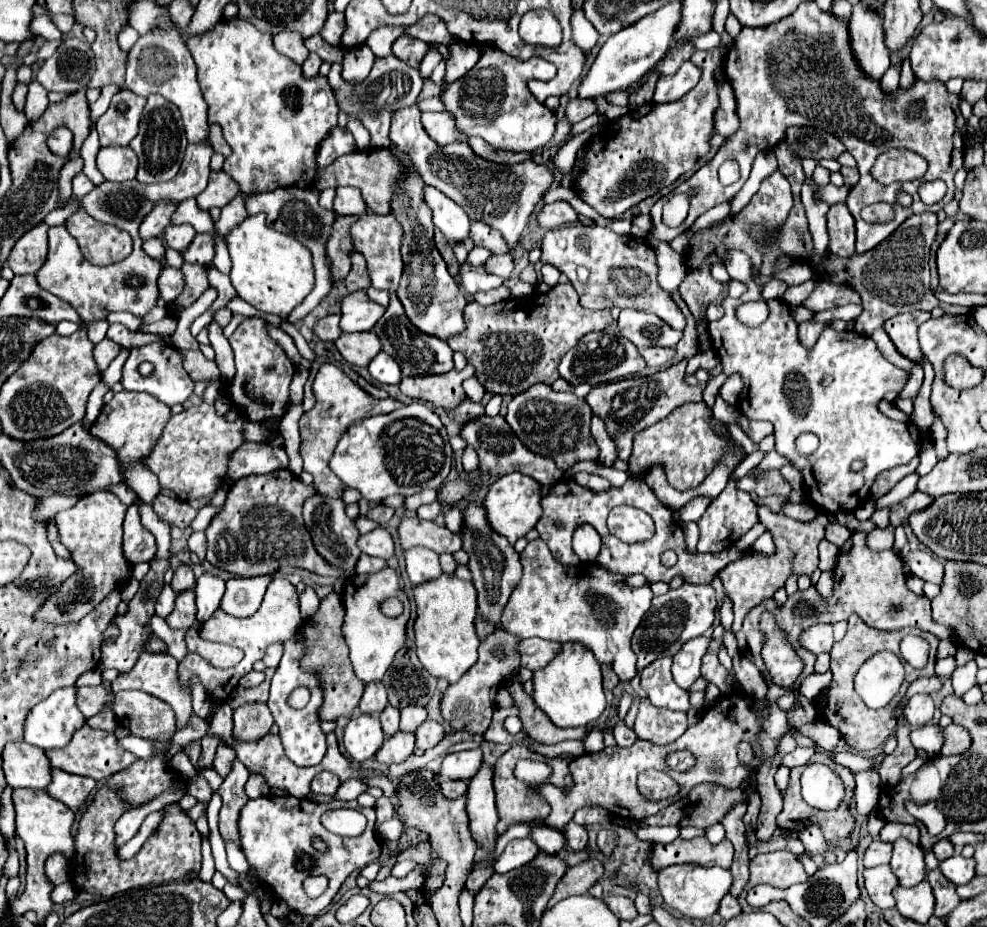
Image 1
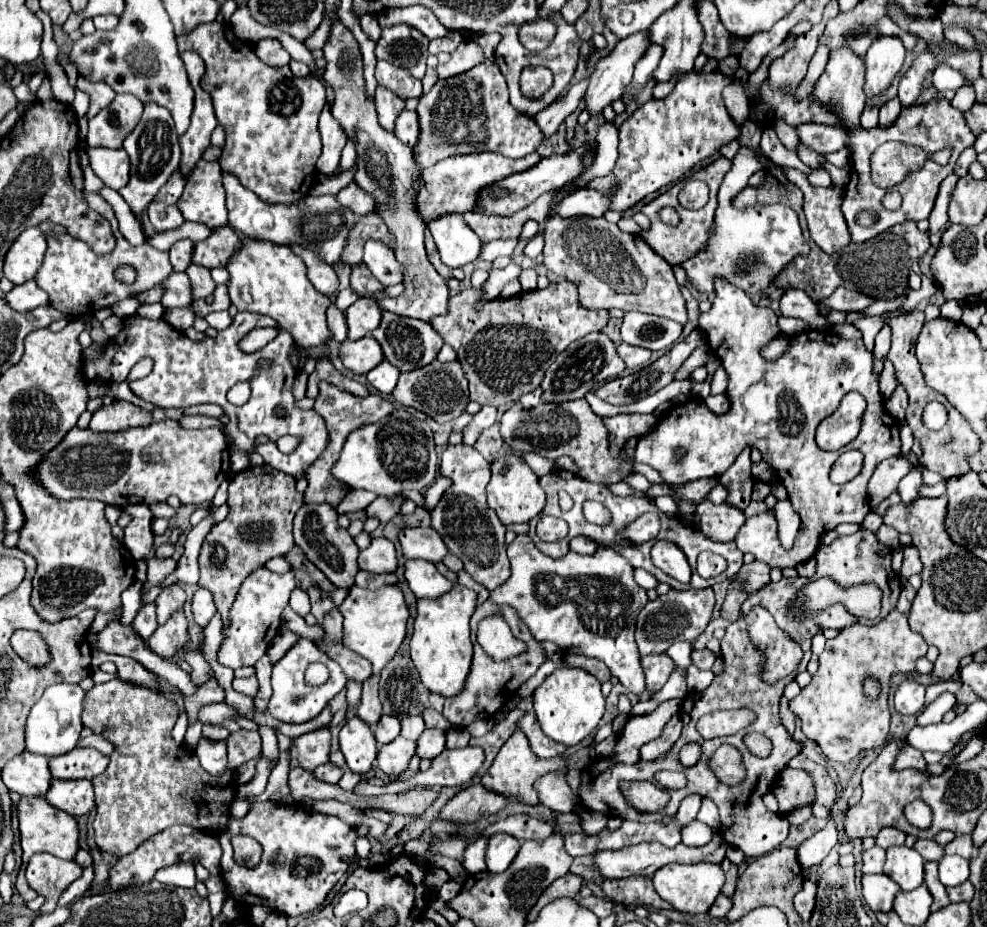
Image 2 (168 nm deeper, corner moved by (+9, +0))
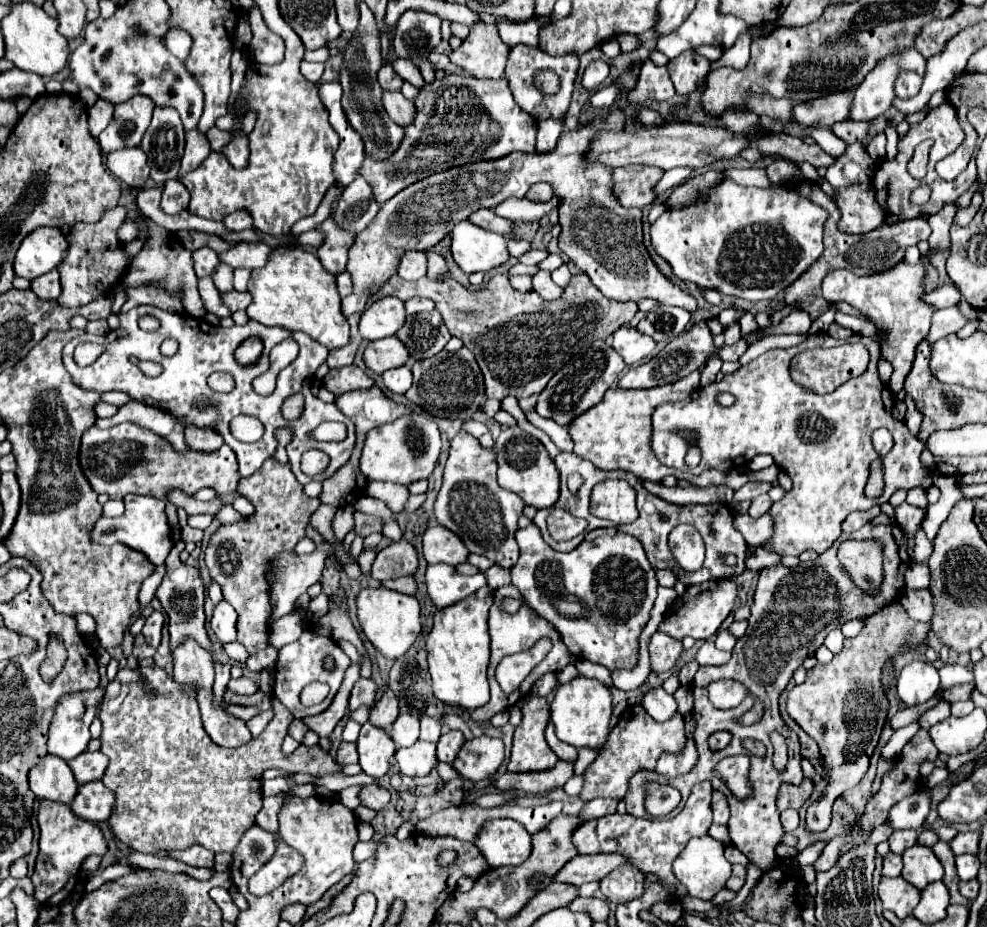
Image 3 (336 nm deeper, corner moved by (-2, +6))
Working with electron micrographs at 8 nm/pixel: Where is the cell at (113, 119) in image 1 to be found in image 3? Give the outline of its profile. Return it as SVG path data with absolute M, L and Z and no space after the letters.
M141 96L131 98L121 106L115 106L115 116L111 124L99 134L99 144L103 154L129 146L139 146L145 130L149 128L153 108L155 108L153 102Z

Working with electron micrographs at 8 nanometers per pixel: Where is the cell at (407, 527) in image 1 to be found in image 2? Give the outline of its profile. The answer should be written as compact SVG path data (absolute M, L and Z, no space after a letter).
M406 526L400 532L398 540L406 558L422 558L428 562L440 562L448 554L444 540L438 536L438 532L434 532L434 528Z

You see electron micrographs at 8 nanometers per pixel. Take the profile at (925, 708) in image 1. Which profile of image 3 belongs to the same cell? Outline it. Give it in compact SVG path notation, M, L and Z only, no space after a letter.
M913 660L907 664L897 678L897 694L909 704L925 704L939 688L939 672L933 664L923 660Z

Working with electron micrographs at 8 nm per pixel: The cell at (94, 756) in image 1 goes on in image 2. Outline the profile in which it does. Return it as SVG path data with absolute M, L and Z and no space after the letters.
M76 746L72 752L50 758L50 772L54 778L60 780L76 780L76 778L92 780L94 776L106 770L108 762L110 758L102 756L98 750Z

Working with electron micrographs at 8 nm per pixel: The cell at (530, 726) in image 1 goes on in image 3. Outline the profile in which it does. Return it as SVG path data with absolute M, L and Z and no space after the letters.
M549 722L547 730L545 730L545 738L547 738L547 744L551 746L551 750L561 758L561 760L567 760L567 762L575 762L577 760L577 748L569 746L569 744L563 744L557 736L555 736L555 730L553 730L553 724Z

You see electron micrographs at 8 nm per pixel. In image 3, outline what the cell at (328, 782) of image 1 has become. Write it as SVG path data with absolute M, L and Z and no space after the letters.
M341 742L337 750L337 764L355 764L357 762L357 744L355 742Z

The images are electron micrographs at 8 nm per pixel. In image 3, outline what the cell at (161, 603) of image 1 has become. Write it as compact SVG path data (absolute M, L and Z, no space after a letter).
M153 612L153 614L145 620L145 626L143 626L145 642L147 642L151 648L157 648L159 642L161 642L161 628L163 628L163 614L161 614L161 612Z

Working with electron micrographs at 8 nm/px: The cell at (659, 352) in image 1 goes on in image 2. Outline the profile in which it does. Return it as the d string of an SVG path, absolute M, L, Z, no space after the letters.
M618 344L618 354L622 356L622 360L626 362L628 368L636 368L636 366L642 366L650 360L652 352L646 350L646 348L634 348L630 344Z

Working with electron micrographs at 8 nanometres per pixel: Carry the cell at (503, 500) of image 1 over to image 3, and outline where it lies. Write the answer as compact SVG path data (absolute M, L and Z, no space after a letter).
M519 426L505 428L495 442L495 454L497 454L497 464L499 464L497 480L501 488L519 494L527 506L551 508L557 502L559 474L557 474L555 462L549 458L545 446L537 438L529 436Z

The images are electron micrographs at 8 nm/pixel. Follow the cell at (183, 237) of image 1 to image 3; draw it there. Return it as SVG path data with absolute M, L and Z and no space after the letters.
M199 248L193 252L193 264L195 264L195 272L199 278L211 276L215 272L215 268L221 264L217 252L213 252L211 248Z

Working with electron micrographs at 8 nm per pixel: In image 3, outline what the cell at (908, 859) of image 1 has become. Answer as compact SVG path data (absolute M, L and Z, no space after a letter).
M915 844L907 848L903 852L903 864L905 864L903 878L919 890L943 878L943 864L937 860L933 850L927 846Z

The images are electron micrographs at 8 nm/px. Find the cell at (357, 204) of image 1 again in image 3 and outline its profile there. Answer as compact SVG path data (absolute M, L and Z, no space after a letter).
M505 78L433 80L419 90L413 104L417 108L415 120L411 126L405 126L405 136L393 156L387 160L365 158L363 162L361 176L371 184L379 204L387 202L413 182L453 166L495 160L511 152L533 152L537 122L513 102Z

